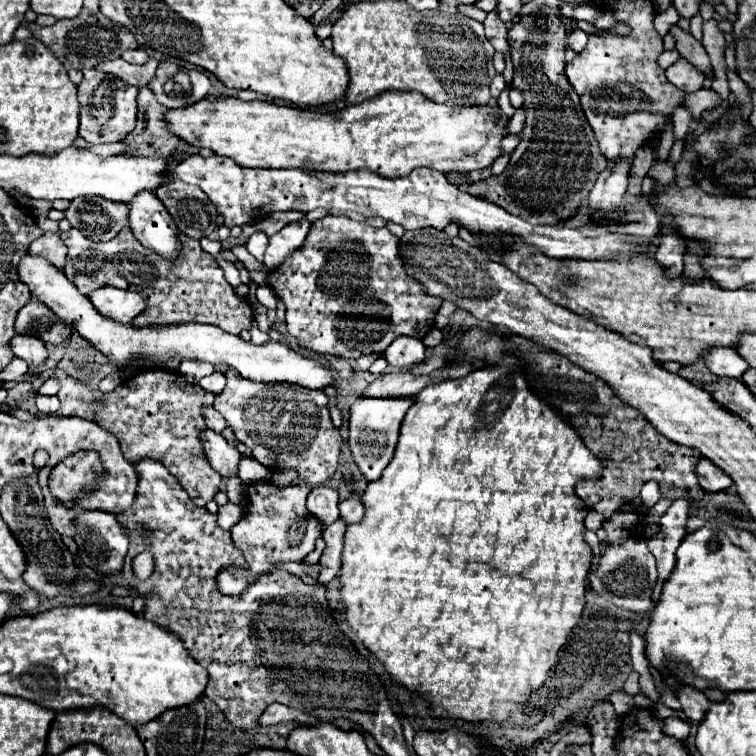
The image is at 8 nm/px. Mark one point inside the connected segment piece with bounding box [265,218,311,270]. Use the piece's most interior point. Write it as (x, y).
(287, 239)

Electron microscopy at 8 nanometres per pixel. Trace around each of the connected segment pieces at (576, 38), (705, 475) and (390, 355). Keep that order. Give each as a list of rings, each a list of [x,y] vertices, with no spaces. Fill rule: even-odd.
[[[575,28],[573,32],[571,32],[571,36],[569,36],[569,48],[573,48],[575,52],[581,52],[583,48],[585,48],[585,44],[587,44],[587,32],[585,30],[581,30],[581,28]]]
[[[701,458],[697,462],[697,478],[699,478],[699,486],[705,492],[727,490],[733,484],[733,480],[721,468],[715,468],[715,464],[711,464],[707,458]]]
[[[397,336],[389,348],[383,352],[387,362],[395,368],[411,368],[413,364],[423,362],[425,344],[413,336]]]

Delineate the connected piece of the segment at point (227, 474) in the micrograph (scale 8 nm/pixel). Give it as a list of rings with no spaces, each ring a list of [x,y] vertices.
[[[211,430],[203,432],[203,448],[207,452],[207,460],[209,464],[223,476],[223,478],[231,478],[231,476],[239,476],[239,460],[241,454],[235,446],[231,446],[221,434],[215,434]]]

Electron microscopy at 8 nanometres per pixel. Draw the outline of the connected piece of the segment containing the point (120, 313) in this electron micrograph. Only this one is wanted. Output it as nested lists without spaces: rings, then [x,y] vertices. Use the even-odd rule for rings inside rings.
[[[111,286],[97,288],[89,294],[91,304],[105,316],[129,324],[139,312],[143,312],[143,298],[131,290],[119,290]]]

